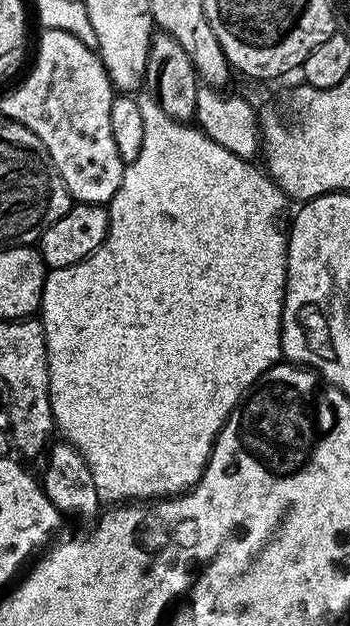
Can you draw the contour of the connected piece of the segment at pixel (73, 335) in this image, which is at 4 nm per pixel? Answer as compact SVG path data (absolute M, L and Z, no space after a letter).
M140 94L138 101L141 105L141 117L145 120L145 141L141 141L141 153L137 153L137 157L132 163L124 166L123 183L107 207L107 216L109 217L107 240L96 251L89 253L89 257L85 257L80 263L74 263L68 267L52 267L48 270L43 286L43 306L41 308L41 322L47 342L47 360L49 361L49 401L51 402L51 412L55 418L55 426L58 434L63 434L60 436L71 446L77 448L83 460L89 465L89 473L93 473L93 485L97 485L99 498L107 505L126 505L132 501L154 501L190 491L192 485L203 476L203 470L206 469L209 457L213 453L215 438L221 433L225 421L231 416L231 411L254 388L256 381L268 369L280 362L283 353L281 325L283 324L283 298L287 292L287 235L284 228L282 231L275 224L275 218L282 213L283 206L289 203L288 196L283 194L283 190L272 181L271 176L262 166L254 167L254 162L234 155L229 149L225 149L224 146L211 140L198 126L192 125L190 122L179 122L173 117L169 117L154 94Z

